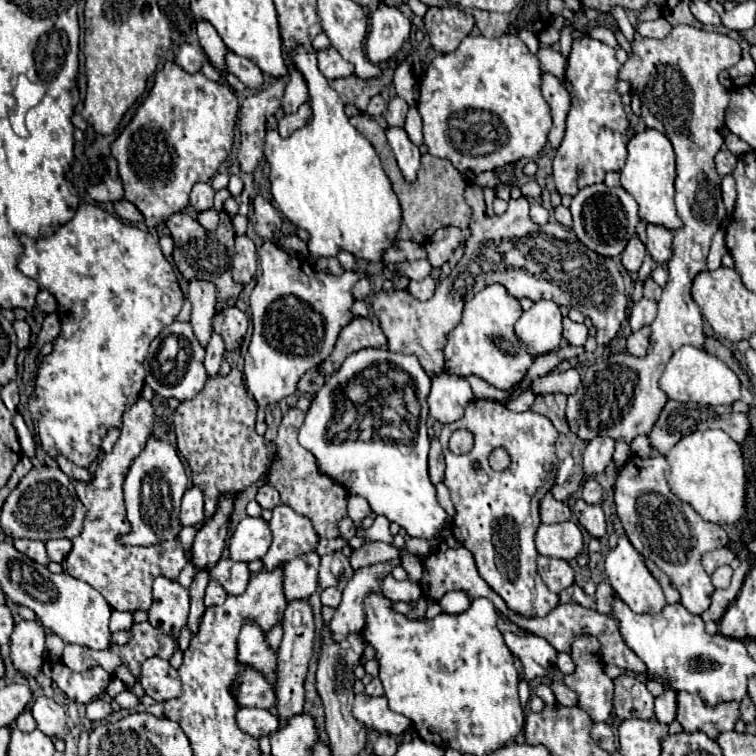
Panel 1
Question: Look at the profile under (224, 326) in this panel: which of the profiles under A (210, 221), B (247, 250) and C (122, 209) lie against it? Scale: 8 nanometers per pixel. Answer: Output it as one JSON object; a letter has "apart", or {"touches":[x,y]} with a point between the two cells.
{"A":"apart","B":"apart","C":"apart"}

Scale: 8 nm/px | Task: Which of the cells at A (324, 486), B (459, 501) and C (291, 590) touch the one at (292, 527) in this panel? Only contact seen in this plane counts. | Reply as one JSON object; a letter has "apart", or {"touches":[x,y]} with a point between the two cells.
{"A":{"touches":[302,515]},"B":"apart","C":{"touches":[298,555]}}

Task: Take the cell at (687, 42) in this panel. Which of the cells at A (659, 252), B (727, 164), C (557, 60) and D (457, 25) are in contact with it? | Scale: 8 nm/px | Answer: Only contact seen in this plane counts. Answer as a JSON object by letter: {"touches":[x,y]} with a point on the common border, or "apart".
{"A":{"touches":[671,248]},"B":{"touches":[715,164]},"C":"apart","D":"apart"}

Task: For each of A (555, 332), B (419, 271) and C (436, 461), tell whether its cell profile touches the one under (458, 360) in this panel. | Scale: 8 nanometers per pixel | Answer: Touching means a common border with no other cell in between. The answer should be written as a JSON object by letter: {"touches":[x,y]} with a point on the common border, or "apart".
{"A":{"touches":[519,338]},"B":"apart","C":"apart"}

